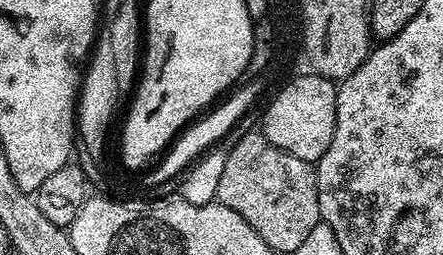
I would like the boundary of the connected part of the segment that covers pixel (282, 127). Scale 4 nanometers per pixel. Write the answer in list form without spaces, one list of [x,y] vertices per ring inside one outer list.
[[[314,76],[307,80],[297,79],[294,85],[287,84],[284,92],[280,93],[280,101],[271,105],[268,113],[268,136],[266,139],[276,141],[276,146],[282,151],[290,151],[290,155],[298,155],[303,161],[317,162],[330,147],[330,139],[334,139],[336,126],[336,90],[337,86],[327,77]]]

